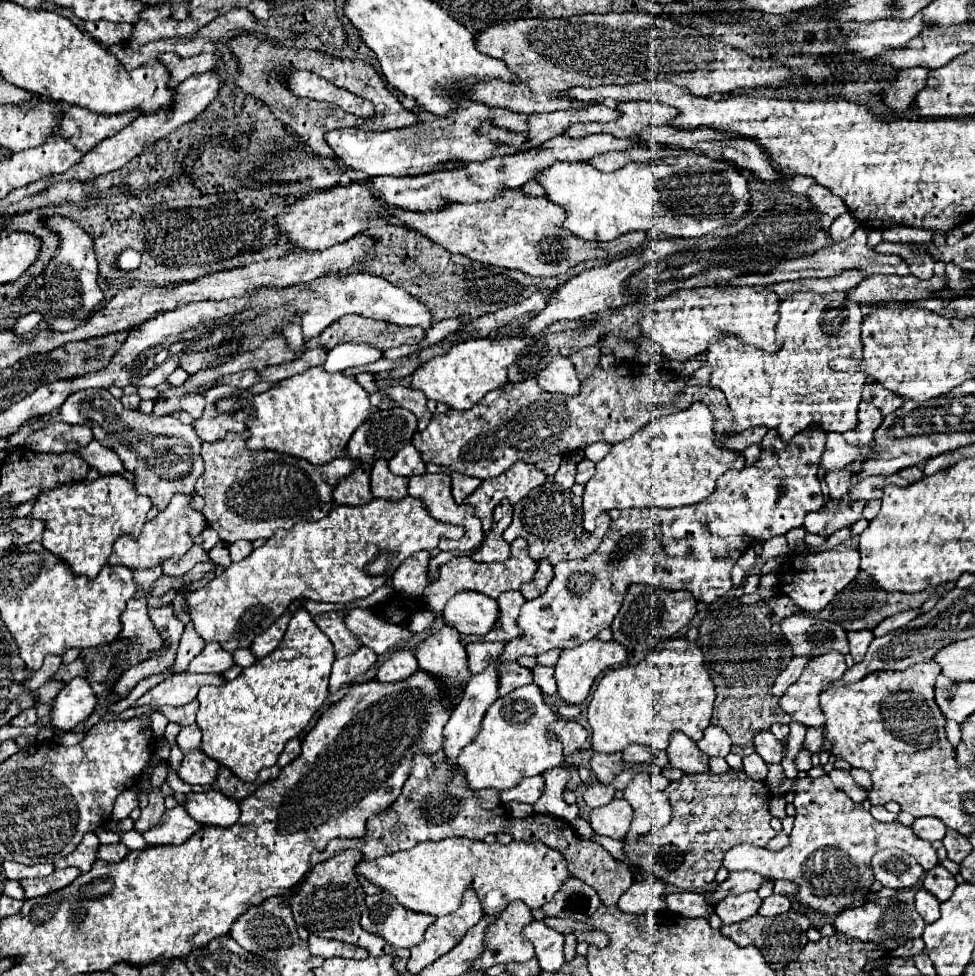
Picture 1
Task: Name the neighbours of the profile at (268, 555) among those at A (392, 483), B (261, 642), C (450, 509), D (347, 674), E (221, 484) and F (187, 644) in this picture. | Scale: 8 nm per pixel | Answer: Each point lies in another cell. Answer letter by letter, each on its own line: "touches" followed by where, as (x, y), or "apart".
A: touches (390, 499)
B: touches (267, 628)
C: touches (439, 520)
D: apart
E: touches (301, 520)
F: touches (196, 630)

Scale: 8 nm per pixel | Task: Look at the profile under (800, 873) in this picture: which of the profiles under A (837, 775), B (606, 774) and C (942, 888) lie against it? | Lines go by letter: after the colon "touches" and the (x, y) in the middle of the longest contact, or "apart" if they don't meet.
A: touches (842, 790)
B: apart
C: touches (932, 867)

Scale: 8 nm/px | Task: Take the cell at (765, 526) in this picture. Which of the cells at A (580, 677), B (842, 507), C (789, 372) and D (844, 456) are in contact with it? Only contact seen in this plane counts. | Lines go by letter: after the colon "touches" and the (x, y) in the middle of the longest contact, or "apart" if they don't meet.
A: touches (579, 644)
B: touches (811, 512)
C: touches (798, 433)
D: touches (823, 450)

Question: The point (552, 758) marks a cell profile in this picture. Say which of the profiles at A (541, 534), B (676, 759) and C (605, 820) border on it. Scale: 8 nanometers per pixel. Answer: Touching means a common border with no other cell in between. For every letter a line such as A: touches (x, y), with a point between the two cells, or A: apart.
A: apart
B: apart
C: apart

